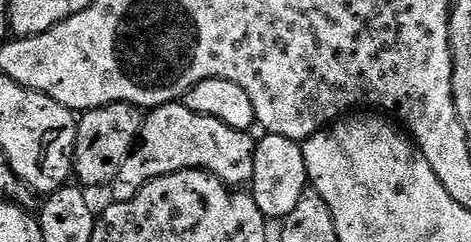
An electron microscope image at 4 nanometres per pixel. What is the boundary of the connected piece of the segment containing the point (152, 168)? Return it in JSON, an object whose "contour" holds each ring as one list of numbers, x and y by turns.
{"contour":[[173,102,170,104,161,104,158,108,153,108,145,115,144,129,140,132,140,138,132,153,126,158,126,162,122,162,120,168,115,169,113,178,110,180,110,188,112,184,112,197,111,199,117,204,126,202,130,198,134,198,142,190,142,186,146,186,154,178,162,178,166,174,174,174,175,172,185,172,191,168,197,168,200,172,209,172,211,176,216,176,223,184,228,185,229,189,236,190,241,186,248,186,252,183,252,175,254,174,254,154,256,153,256,140,251,137,248,132,242,130,234,130,230,126,226,126,226,122,218,122,218,118,210,118,206,114,194,114,194,110,187,108,183,102]]}

